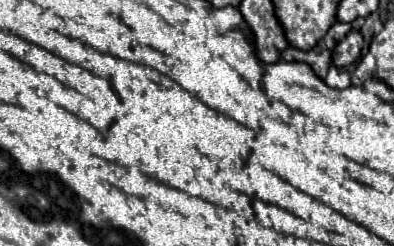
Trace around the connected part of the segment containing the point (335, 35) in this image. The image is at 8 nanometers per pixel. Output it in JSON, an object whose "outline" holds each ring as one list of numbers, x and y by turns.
{"outline":[[336,22,336,24,332,24,330,30,328,30,326,36,324,36,326,48,328,48,328,50,334,50,334,46,336,46,336,44,338,44,350,30,352,30,350,24,344,24,344,22]]}

